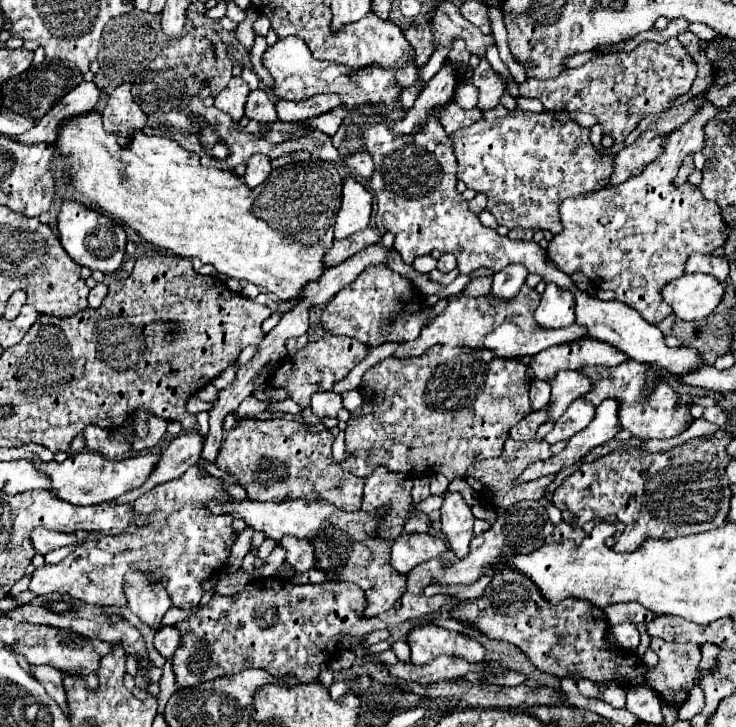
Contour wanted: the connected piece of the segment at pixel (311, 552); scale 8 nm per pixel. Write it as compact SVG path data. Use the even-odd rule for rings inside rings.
M286 536L278 544L286 548L286 562L290 562L296 572L308 572L318 566L318 554L310 542Z

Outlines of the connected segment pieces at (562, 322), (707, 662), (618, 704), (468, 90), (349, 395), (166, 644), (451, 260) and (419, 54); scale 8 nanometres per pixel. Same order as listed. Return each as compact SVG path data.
M546 284L542 300L534 310L534 320L538 326L548 330L558 330L574 324L574 296L556 284Z
M704 644L702 646L702 662L700 662L700 668L712 668L714 664L714 658L718 656L718 646L714 646L714 644Z
M616 680L610 682L600 682L600 700L608 702L614 708L624 708L624 700L626 700L626 688L622 684L618 684Z
M466 82L466 84L458 84L456 86L456 92L452 96L452 100L462 106L462 108L474 108L476 102L478 102L478 92L476 92L476 86Z
M358 390L344 392L344 394L342 394L342 398L344 398L344 408L346 408L348 412L354 412L358 406L362 406L362 396L360 396L360 392L358 392Z
M162 626L162 628L156 632L156 636L154 636L154 648L156 648L164 658L174 656L178 644L180 644L180 634L178 634L178 628L176 628L176 626Z
M440 254L436 268L438 268L442 274L454 270L454 268L456 268L456 258L454 258L454 254Z
M420 22L416 26L410 26L404 30L404 36L408 38L408 42L412 44L414 52L416 52L416 64L422 68L430 54L432 54L432 48L434 48L434 36L430 32L430 24L428 22Z

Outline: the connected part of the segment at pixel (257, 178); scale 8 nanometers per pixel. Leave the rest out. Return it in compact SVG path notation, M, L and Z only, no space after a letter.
M254 154L250 160L248 160L248 166L246 166L246 174L244 174L244 182L248 188L256 188L258 184L262 184L268 174L270 174L270 158L262 156L262 154Z

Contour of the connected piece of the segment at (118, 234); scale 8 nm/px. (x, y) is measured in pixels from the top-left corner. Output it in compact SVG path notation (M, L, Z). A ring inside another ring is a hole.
M64 202L58 214L58 232L64 250L76 264L90 270L100 270L102 274L114 274L122 268L126 254L126 232L118 222L86 208L80 202Z

